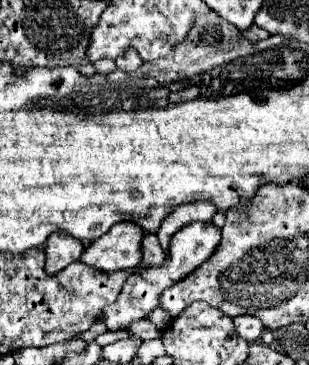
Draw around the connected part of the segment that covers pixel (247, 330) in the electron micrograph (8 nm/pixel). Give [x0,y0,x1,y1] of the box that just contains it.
[234,316,264,342]

